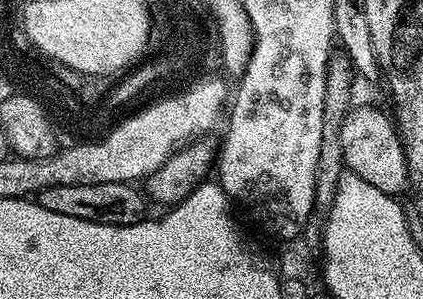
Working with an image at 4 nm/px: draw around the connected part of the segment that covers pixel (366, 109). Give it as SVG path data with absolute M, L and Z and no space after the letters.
M357 105L348 112L340 127L344 166L365 179L365 183L373 183L377 191L402 194L407 189L407 160L403 157L403 142L392 118L371 105Z

